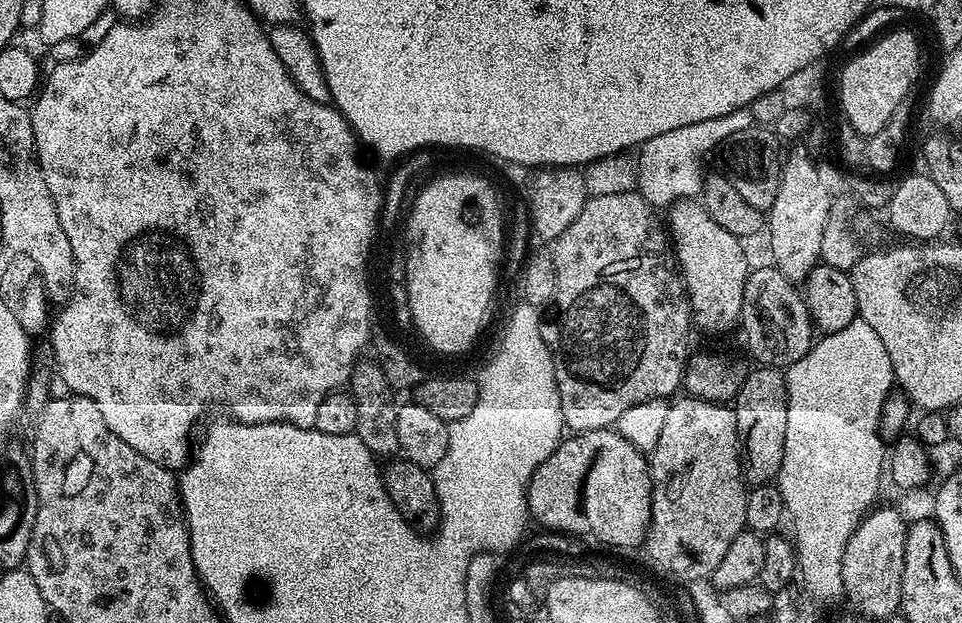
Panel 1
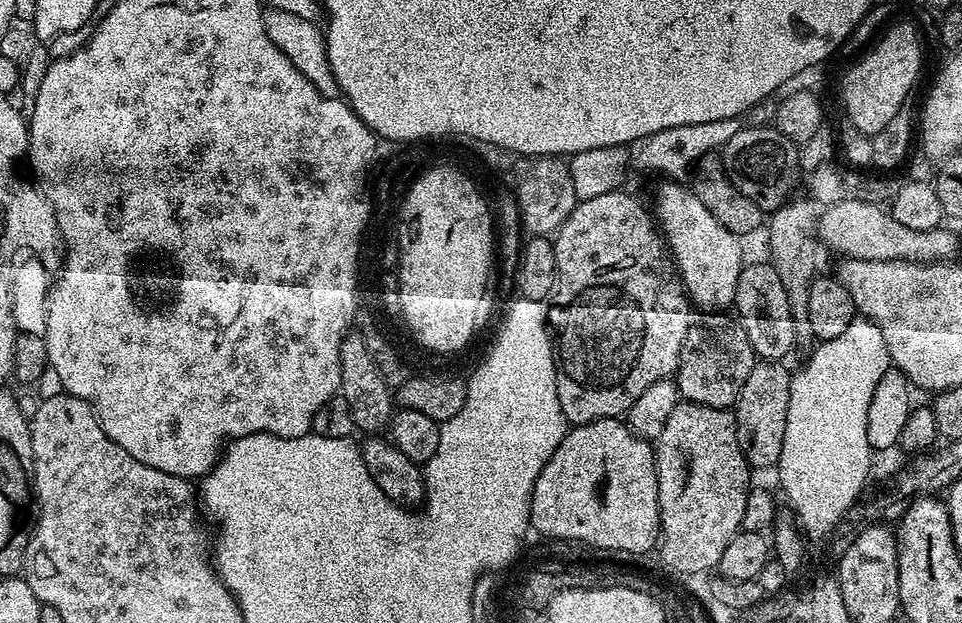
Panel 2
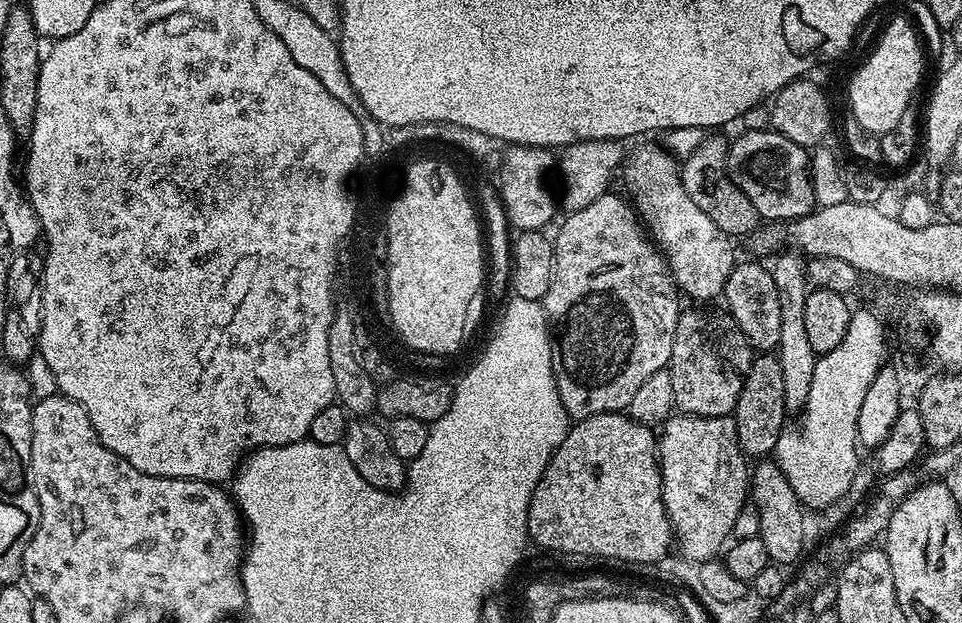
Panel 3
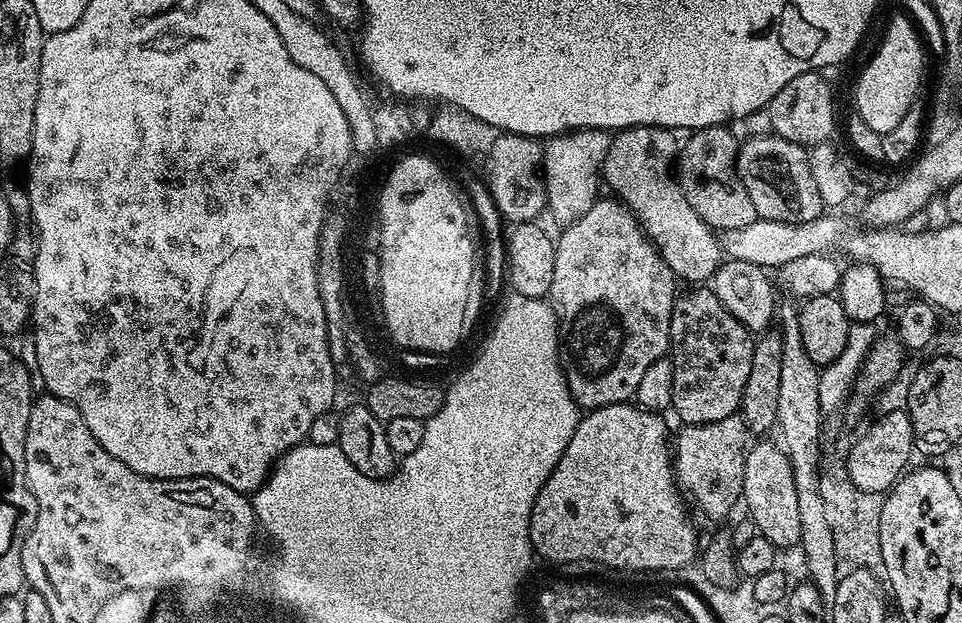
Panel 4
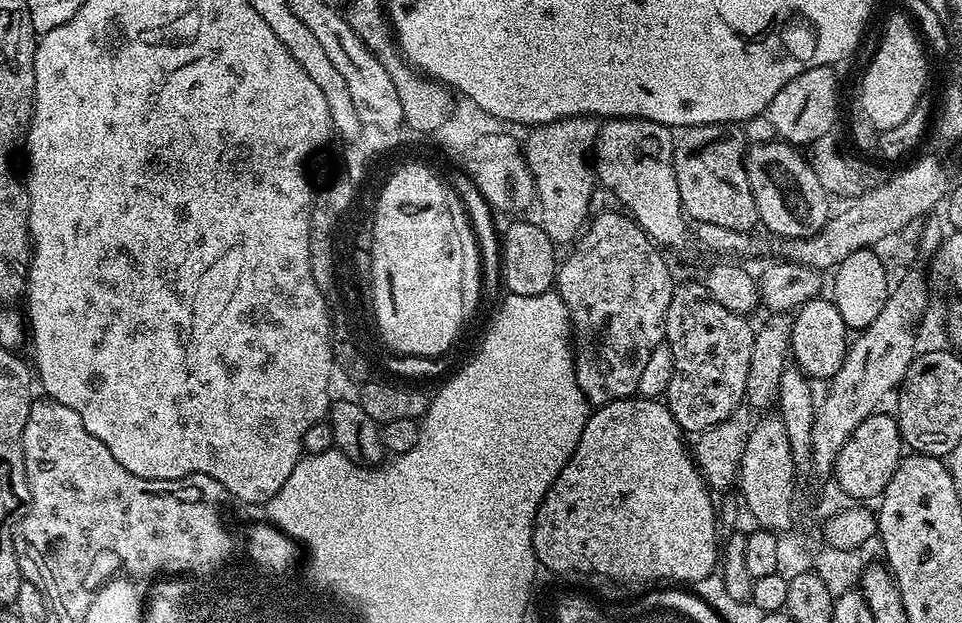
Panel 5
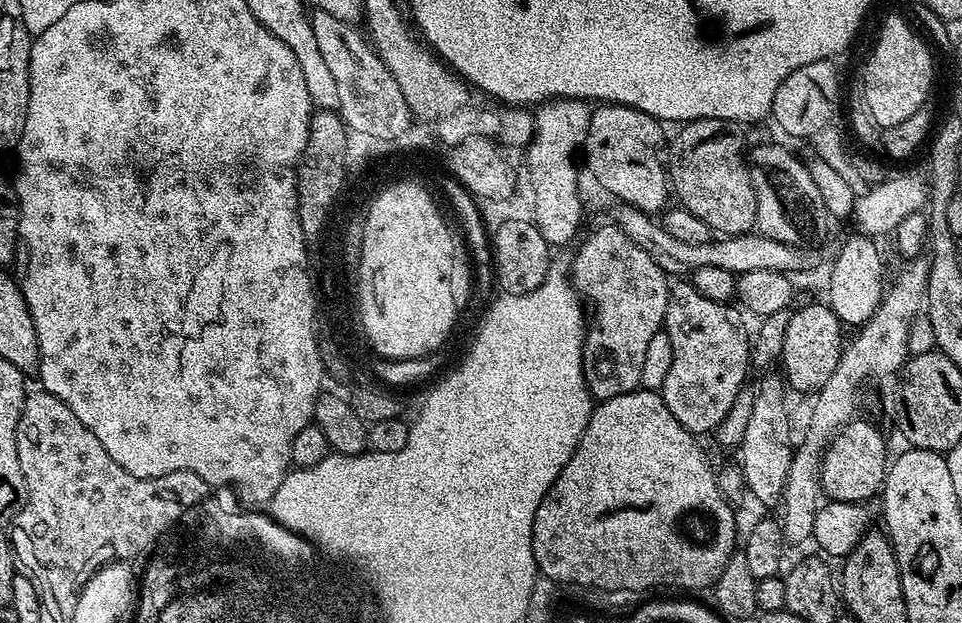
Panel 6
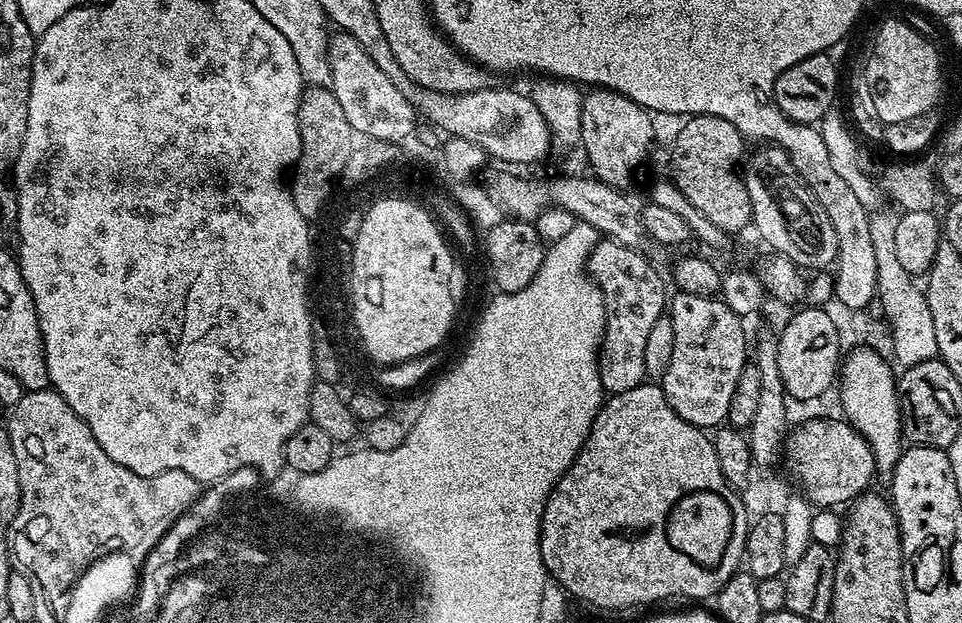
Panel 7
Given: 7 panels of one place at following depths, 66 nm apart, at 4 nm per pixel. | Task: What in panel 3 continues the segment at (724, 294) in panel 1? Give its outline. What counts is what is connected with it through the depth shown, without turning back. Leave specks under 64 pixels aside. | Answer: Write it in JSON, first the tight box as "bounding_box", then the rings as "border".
{"bounding_box":[622,143,738,300],"border":[[[663,143],[640,144],[633,152],[631,149],[625,155],[622,165],[623,174],[624,184],[628,187],[629,192],[627,195],[635,207],[636,215],[640,217],[647,235],[663,252],[672,279],[676,281],[677,289],[687,299],[689,296],[692,300],[712,300],[715,296],[716,299],[723,297],[726,278],[730,278],[730,274],[736,269],[738,263],[736,252],[732,249],[734,240],[722,230],[718,230],[718,226],[714,226],[712,219],[694,203],[694,198],[690,198],[686,194],[686,186],[682,186],[677,157],[670,154]]]}

